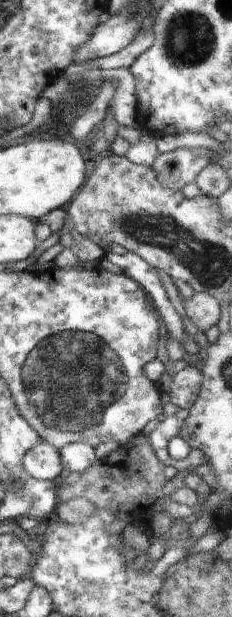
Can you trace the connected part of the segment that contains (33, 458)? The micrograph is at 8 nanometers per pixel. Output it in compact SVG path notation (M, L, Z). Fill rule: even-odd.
M48 442L37 443L23 457L23 472L37 480L53 480L63 469L59 451Z

